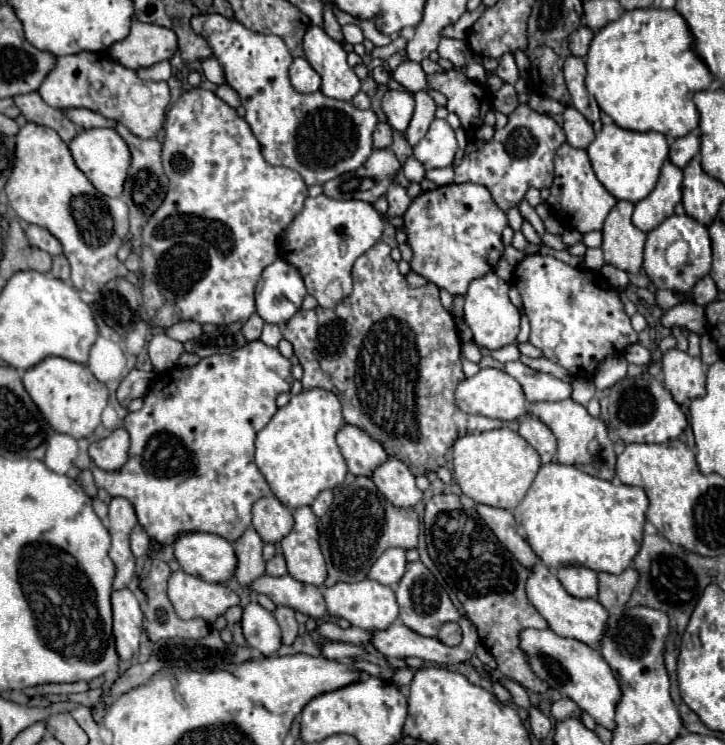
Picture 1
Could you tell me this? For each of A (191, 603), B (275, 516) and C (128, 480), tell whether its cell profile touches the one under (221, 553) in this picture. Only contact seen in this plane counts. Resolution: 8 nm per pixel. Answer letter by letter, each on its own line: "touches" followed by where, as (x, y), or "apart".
A: touches (202, 578)
B: apart
C: touches (202, 532)

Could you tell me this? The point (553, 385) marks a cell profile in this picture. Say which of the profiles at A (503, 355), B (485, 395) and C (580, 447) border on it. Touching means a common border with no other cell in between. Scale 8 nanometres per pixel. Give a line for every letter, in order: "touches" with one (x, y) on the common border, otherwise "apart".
A: touches (511, 360)
B: touches (518, 384)
C: touches (548, 401)

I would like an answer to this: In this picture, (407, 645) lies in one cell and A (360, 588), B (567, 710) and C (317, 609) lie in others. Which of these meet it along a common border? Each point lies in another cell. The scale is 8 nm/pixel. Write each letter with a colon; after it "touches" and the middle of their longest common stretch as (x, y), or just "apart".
A: touches (386, 629)
B: apart
C: apart

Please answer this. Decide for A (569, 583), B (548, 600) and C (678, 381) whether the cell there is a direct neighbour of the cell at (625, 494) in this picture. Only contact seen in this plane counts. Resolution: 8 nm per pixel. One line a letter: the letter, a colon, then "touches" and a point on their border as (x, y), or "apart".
A: touches (590, 568)
B: touches (546, 565)
C: apart

